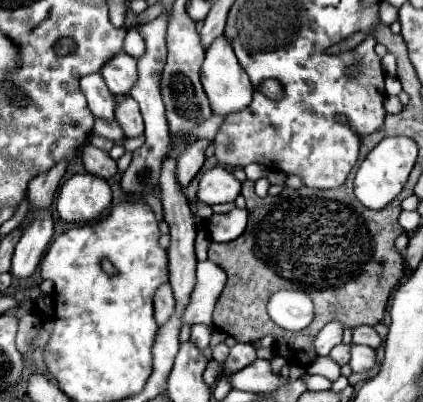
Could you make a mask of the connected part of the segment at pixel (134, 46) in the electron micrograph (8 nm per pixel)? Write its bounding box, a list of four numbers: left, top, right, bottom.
[124,29,146,59]

